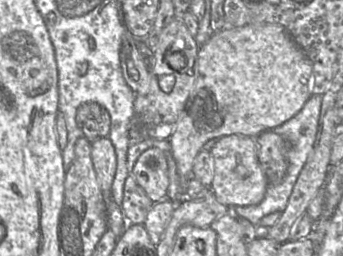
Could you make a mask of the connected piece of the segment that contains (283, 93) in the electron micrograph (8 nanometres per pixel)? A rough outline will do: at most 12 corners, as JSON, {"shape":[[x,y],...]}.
{"shape":[[280,24],[215,32],[170,137],[202,150],[294,117],[313,67]]}

